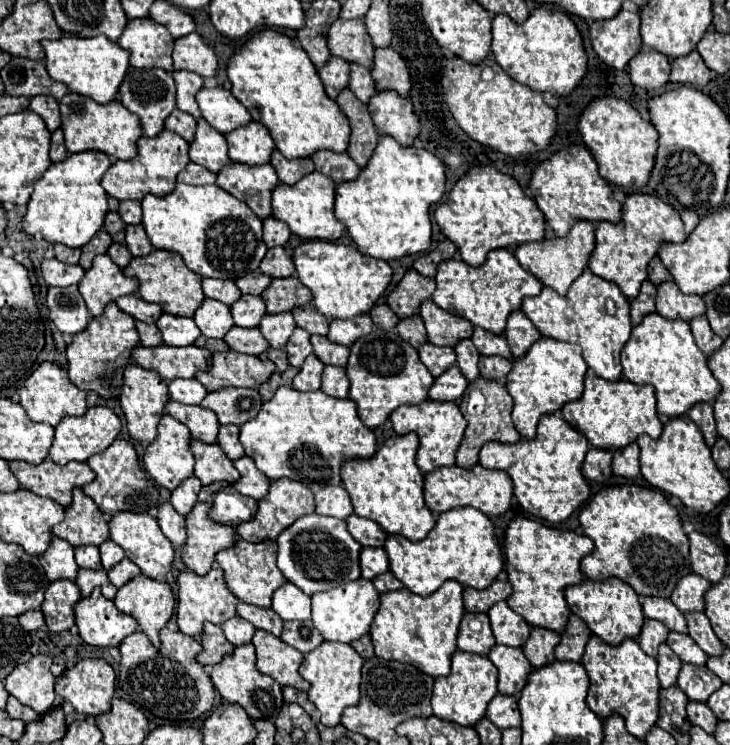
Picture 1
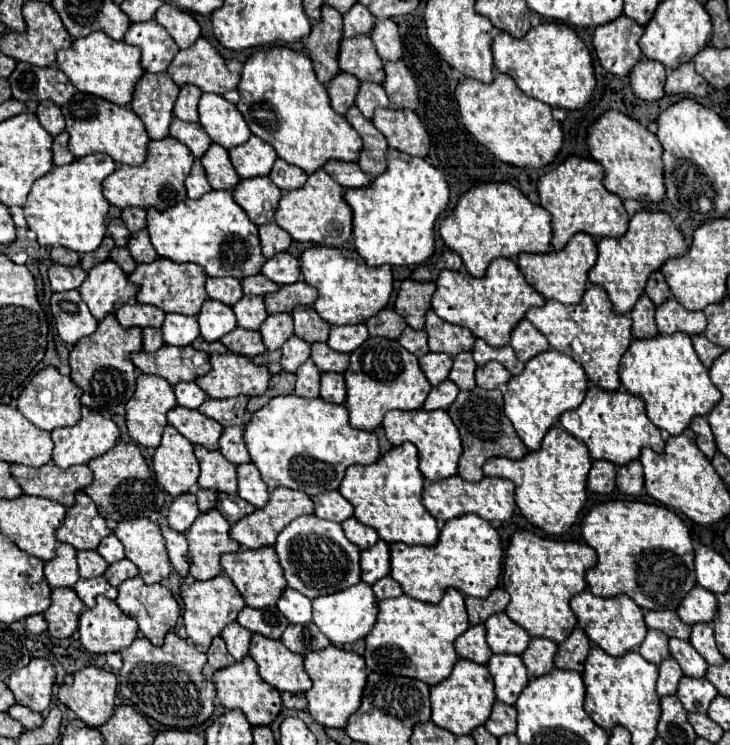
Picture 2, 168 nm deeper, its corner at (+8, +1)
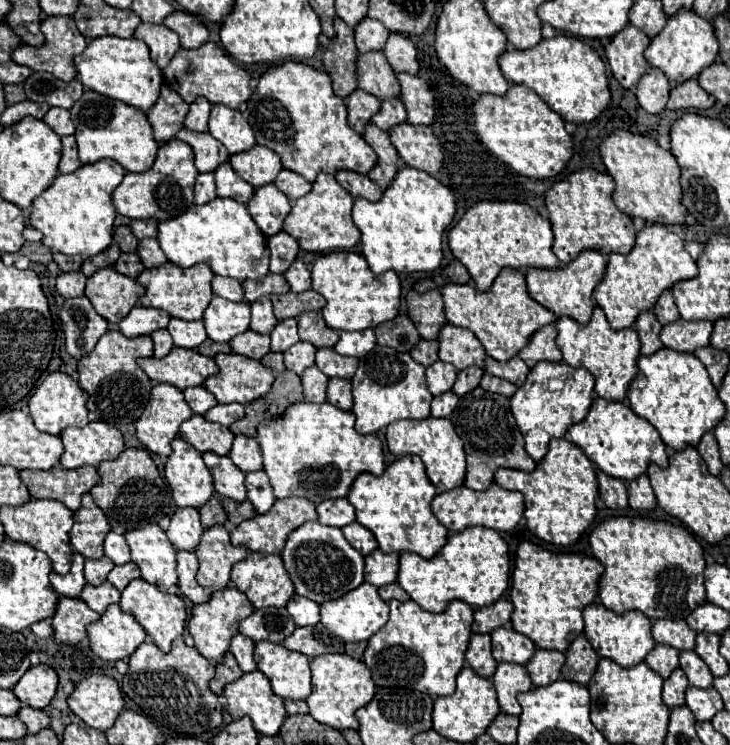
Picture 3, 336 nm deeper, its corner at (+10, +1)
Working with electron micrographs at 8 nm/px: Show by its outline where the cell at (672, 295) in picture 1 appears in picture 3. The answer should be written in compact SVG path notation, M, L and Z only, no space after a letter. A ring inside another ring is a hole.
M672 321L662 327L660 341L664 347L694 353L698 347L706 347L710 343L712 323L710 321Z

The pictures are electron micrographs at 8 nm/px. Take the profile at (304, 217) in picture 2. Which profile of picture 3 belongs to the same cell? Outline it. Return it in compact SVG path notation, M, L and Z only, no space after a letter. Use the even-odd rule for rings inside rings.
M320 173L320 177L316 177L316 181L312 183L310 193L292 203L292 209L284 219L284 231L290 233L298 241L300 249L308 253L330 253L350 249L360 239L360 231L350 215L352 203L354 197L342 189L334 175Z

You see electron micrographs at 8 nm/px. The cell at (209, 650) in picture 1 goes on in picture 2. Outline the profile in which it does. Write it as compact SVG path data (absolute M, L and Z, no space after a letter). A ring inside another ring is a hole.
M216 637L208 649L208 663L204 667L204 675L212 681L212 675L218 671L218 669L224 669L224 667L230 667L234 665L234 657L230 657L224 641L220 637Z

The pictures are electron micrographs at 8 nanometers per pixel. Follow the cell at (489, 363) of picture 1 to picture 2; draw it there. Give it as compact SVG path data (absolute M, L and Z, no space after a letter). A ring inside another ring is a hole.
M490 361L490 365L476 369L476 383L482 389L496 389L500 385L506 385L510 377L512 375L506 369L502 369L502 365L498 365L496 361Z

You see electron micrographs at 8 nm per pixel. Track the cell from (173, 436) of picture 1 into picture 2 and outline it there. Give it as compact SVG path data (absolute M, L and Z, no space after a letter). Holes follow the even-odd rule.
M172 425L164 429L162 445L156 449L152 465L158 483L172 497L188 493L198 483L200 465L194 457L194 447Z

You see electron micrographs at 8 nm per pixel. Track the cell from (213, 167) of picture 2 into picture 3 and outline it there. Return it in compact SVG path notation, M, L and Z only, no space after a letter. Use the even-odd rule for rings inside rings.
M230 163L220 165L220 169L216 169L214 173L214 179L216 179L220 197L230 197L230 199L236 199L238 203L246 203L254 193L254 187L248 185L244 179L240 179Z

